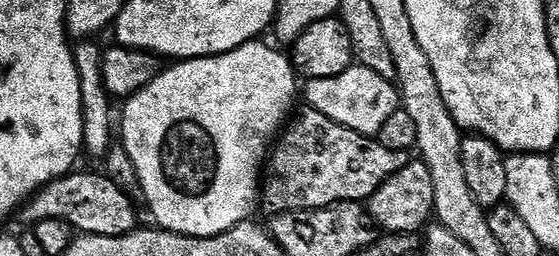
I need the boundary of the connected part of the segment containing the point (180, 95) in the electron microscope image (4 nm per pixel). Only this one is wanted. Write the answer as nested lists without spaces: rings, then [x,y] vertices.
[[[261,43],[244,44],[218,56],[200,56],[198,60],[182,60],[174,63],[169,66],[173,68],[166,67],[161,75],[155,78],[155,82],[151,82],[141,92],[124,101],[125,113],[122,116],[120,113],[119,116],[119,140],[135,164],[145,195],[144,203],[147,207],[149,206],[150,214],[157,219],[155,224],[158,229],[178,232],[184,236],[218,236],[235,226],[246,223],[252,217],[249,215],[253,212],[253,203],[255,205],[258,203],[259,193],[263,187],[263,165],[270,155],[271,145],[278,139],[283,125],[294,111],[293,99],[296,96],[298,99],[299,96],[299,77],[293,71],[292,59],[286,53],[284,56],[283,53],[276,52],[275,49]]]

